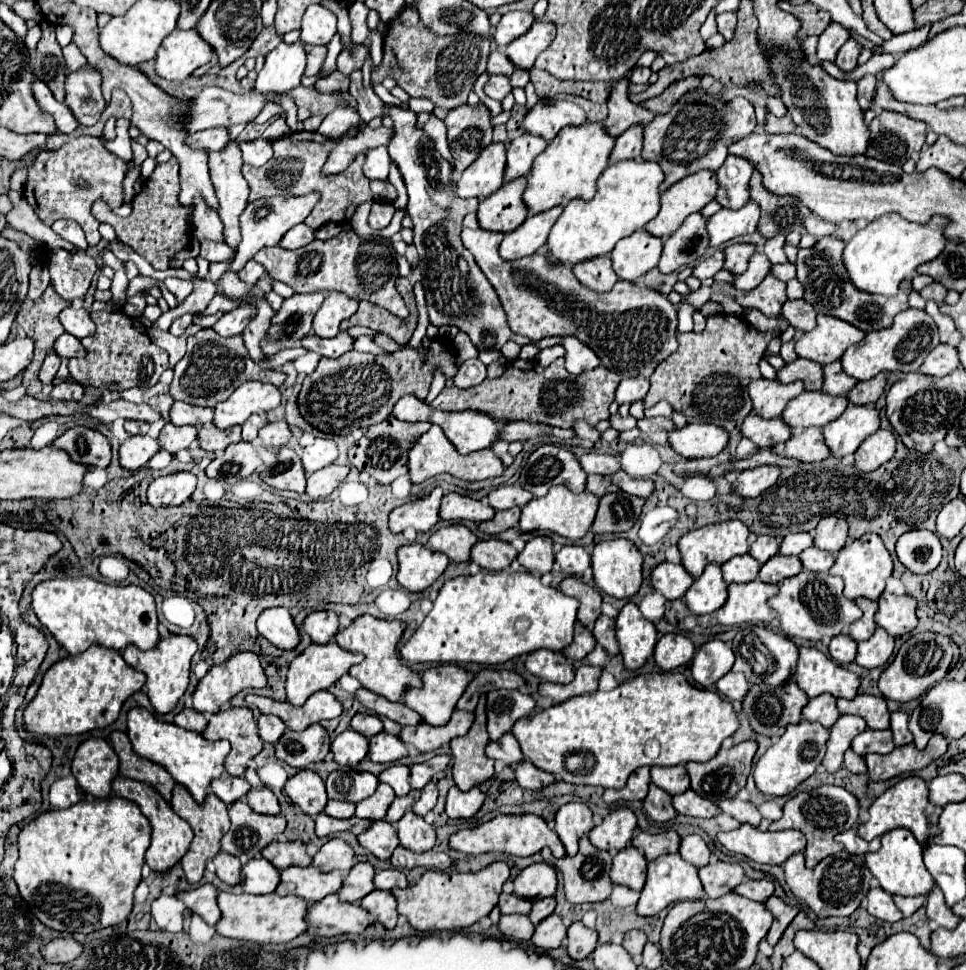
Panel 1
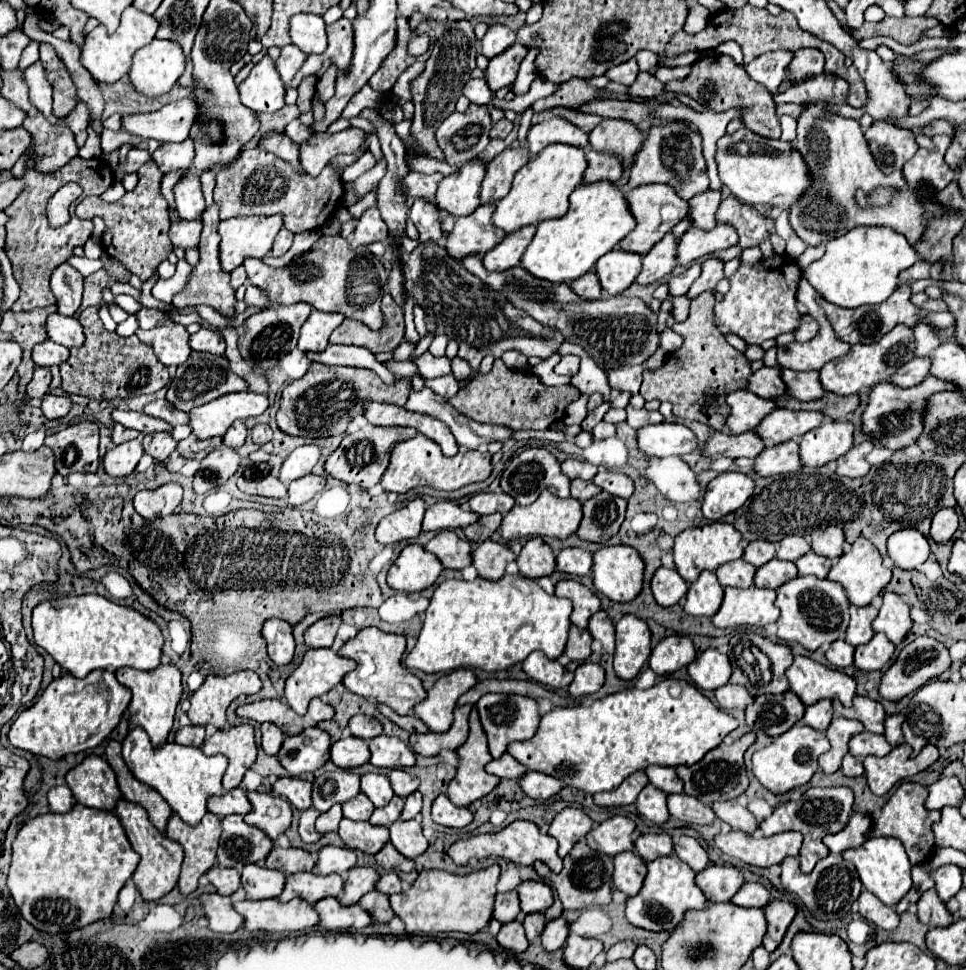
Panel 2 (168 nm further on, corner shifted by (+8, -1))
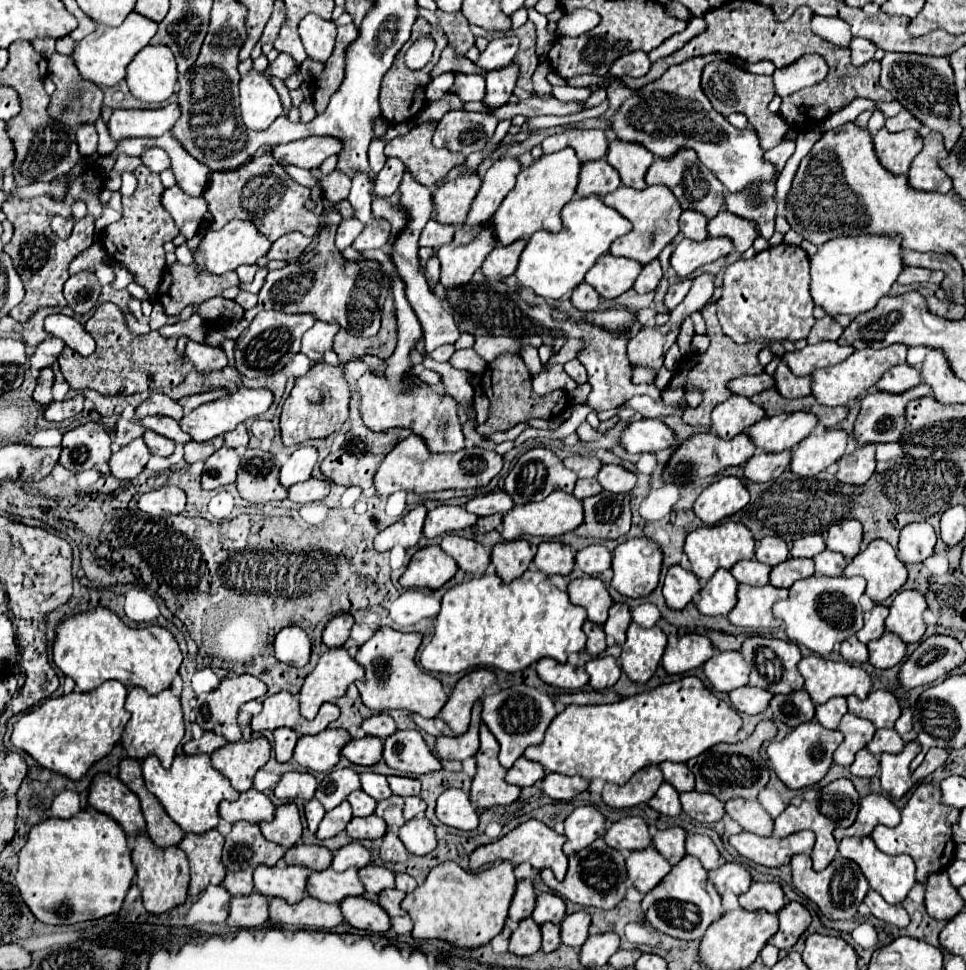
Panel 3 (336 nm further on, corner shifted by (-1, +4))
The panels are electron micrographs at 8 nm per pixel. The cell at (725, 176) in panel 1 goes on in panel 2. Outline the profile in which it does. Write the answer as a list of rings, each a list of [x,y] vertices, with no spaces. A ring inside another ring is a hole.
[[[707,189],[703,191],[701,195],[695,195],[693,199],[689,199],[689,217],[693,221],[695,227],[699,229],[713,229],[717,225],[717,219],[715,219],[715,213],[717,213],[717,207],[721,205],[723,201],[723,191],[713,191],[713,189]]]

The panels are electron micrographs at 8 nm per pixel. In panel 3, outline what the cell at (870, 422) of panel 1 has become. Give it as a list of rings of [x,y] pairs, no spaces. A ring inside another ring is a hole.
[[[824,430],[822,434],[810,434],[792,448],[788,470],[796,476],[812,478],[842,458],[846,442],[848,434],[844,430]]]

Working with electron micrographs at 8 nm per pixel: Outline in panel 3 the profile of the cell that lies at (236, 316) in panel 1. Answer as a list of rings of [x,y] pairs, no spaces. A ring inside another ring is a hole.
[[[188,342],[184,356],[192,362],[198,374],[210,374],[214,370],[222,370],[228,364],[228,358],[222,348],[198,342]]]

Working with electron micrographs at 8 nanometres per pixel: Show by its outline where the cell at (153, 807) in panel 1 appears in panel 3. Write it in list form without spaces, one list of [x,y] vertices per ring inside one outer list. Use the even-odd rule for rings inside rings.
[[[148,836],[134,838],[132,864],[136,866],[136,886],[142,890],[142,904],[150,914],[164,914],[164,912],[168,912],[176,906],[182,906],[186,902],[186,896],[184,896],[184,862],[186,862],[186,896],[188,896],[190,872],[188,872],[186,854],[178,846],[158,850]]]

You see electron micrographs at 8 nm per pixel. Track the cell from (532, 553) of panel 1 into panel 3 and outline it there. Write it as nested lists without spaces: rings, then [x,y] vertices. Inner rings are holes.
[[[542,542],[534,556],[534,564],[544,574],[570,574],[574,568],[574,552],[570,546],[560,542]]]

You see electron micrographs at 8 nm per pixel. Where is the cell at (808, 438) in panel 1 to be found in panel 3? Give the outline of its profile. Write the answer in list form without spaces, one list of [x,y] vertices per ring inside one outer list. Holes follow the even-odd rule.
[[[784,450],[784,452],[778,452],[778,454],[766,454],[766,452],[760,452],[758,456],[754,454],[746,466],[744,466],[744,476],[756,484],[762,484],[762,482],[770,482],[770,480],[776,480],[788,466],[790,462],[790,450]]]

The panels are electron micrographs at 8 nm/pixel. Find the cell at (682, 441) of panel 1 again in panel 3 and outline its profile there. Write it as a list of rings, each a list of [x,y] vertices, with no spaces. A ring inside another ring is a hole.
[[[642,418],[642,420],[630,422],[622,430],[618,444],[626,452],[640,454],[640,452],[658,452],[664,448],[672,448],[676,444],[676,438],[674,438],[674,432],[662,420]]]

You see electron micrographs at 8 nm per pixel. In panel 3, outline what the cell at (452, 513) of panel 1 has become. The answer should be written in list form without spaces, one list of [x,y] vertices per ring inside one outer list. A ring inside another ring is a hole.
[[[436,506],[426,516],[424,536],[426,538],[436,538],[440,534],[464,530],[464,528],[472,526],[476,520],[478,520],[478,516],[466,512],[460,506]]]

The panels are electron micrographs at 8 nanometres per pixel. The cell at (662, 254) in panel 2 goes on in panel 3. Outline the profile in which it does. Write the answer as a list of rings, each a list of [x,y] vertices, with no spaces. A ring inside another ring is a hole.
[[[654,260],[654,262],[650,262],[650,264],[646,264],[646,266],[642,268],[640,276],[638,276],[636,282],[634,282],[634,290],[636,290],[638,294],[652,292],[652,290],[656,290],[660,278],[662,278],[662,268],[660,268],[660,262]]]

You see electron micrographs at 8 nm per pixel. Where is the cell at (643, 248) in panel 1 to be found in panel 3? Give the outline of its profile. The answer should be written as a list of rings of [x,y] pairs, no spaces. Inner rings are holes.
[[[604,254],[586,274],[586,282],[602,298],[618,298],[634,286],[634,280],[640,274],[640,270],[642,264],[630,258],[616,258],[612,254]]]

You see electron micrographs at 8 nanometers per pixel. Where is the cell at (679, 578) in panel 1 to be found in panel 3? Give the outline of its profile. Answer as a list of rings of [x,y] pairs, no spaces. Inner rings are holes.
[[[670,566],[664,578],[664,598],[672,610],[682,610],[688,602],[692,602],[694,594],[698,594],[700,582],[682,566]]]

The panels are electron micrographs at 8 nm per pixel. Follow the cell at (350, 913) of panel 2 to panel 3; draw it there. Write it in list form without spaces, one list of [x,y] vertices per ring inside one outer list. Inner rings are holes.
[[[346,898],[342,900],[340,908],[346,922],[358,930],[386,932],[390,928],[388,914],[378,904],[372,904],[368,898]]]

